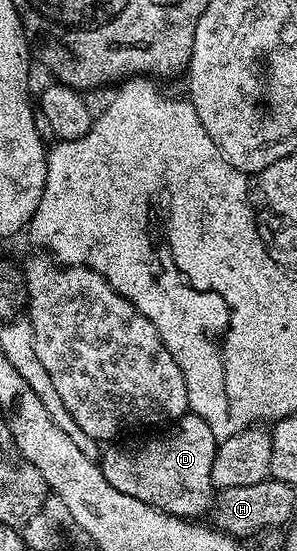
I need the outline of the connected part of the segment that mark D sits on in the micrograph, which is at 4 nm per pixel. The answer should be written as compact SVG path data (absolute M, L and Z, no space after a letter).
M188 411L183 417L170 422L166 427L152 432L150 435L139 435L136 441L123 441L111 443L101 453L101 468L105 479L117 487L125 495L133 495L133 499L141 499L141 503L149 503L155 509L163 509L173 517L184 519L199 519L212 508L216 497L216 488L211 478L211 468L215 458L217 440L213 431L209 431L209 423L201 419L197 414Z

